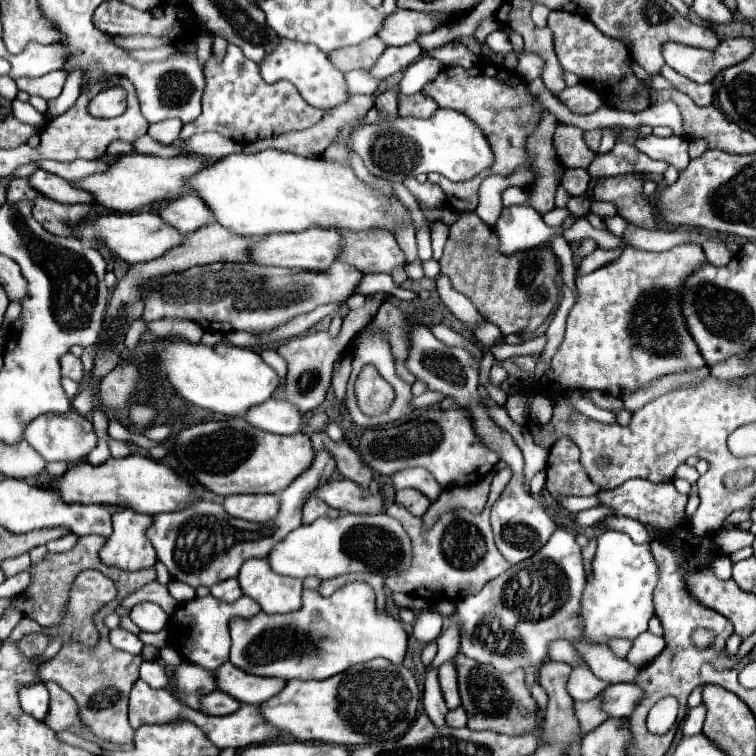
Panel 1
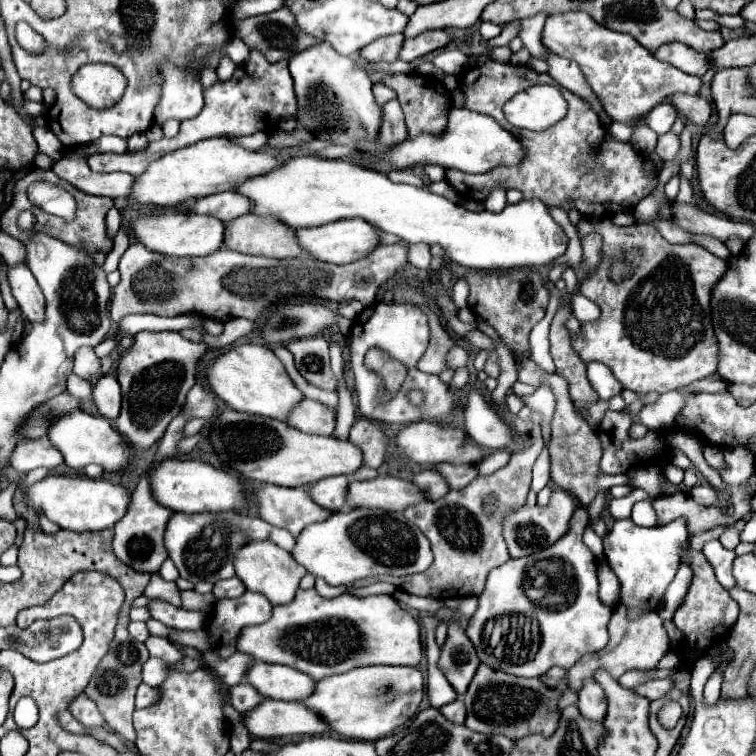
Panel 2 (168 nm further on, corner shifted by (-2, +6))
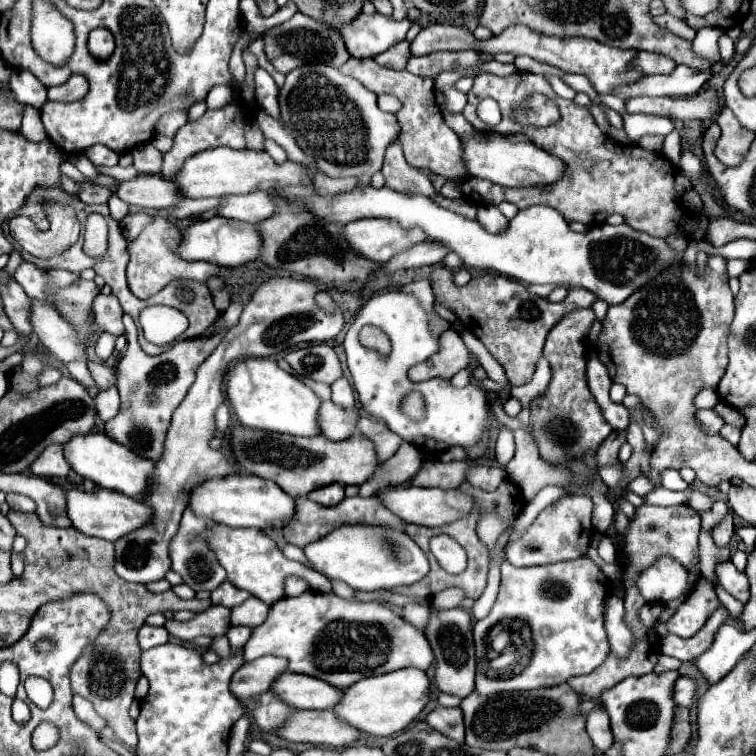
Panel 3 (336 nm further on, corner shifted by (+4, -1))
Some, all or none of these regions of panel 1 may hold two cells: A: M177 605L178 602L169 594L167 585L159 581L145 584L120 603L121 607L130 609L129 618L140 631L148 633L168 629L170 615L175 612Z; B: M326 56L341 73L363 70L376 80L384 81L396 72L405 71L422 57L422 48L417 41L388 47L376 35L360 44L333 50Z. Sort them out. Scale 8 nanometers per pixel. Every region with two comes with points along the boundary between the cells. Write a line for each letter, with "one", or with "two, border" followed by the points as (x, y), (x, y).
A: two, border (129, 608), (140, 601), (153, 601), (169, 615)
B: two, border (388, 47), (377, 59), (366, 71)

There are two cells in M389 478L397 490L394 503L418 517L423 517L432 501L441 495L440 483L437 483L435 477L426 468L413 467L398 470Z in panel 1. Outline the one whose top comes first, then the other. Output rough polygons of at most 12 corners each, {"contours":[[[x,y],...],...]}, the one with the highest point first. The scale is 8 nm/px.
{"contours":[[[413,467],[390,475],[395,490],[421,491],[435,501],[442,488],[426,468]],[[408,488],[396,492],[394,503],[423,517],[432,500]]]}

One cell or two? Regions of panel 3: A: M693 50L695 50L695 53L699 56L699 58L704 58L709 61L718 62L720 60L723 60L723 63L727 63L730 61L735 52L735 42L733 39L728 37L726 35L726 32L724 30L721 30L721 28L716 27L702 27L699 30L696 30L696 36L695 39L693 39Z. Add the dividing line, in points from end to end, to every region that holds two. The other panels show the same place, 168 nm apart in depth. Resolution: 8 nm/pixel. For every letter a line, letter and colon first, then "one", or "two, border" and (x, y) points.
A: two, border (724, 32), (717, 40), (720, 59)

